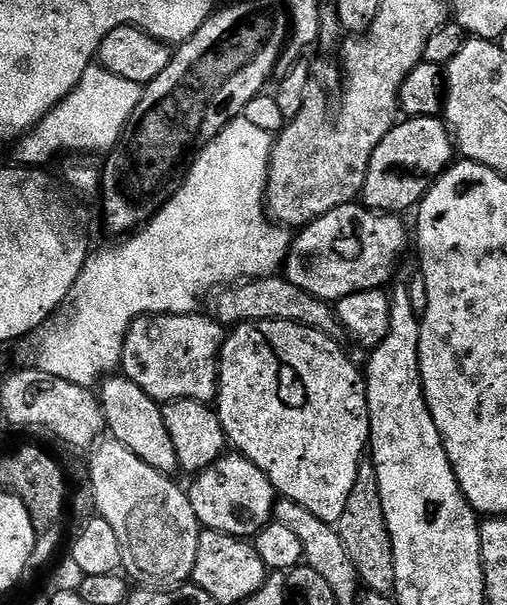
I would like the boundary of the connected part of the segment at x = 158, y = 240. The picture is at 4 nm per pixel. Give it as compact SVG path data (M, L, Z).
M244 116L235 118L232 122L227 123L198 152L197 157L193 159L189 169L186 170L185 177L181 179L180 188L173 193L171 200L162 206L157 215L150 218L132 236L126 237L122 241L125 242L122 246L117 246L114 250L101 250L98 254L97 251L90 253L89 259L85 261L85 267L81 269L77 283L73 285L73 290L64 303L63 309L56 317L46 322L40 333L32 339L32 341L34 340L32 365L51 376L59 376L59 380L71 380L71 384L79 384L90 388L96 387L102 379L112 375L121 366L121 353L123 352L125 334L128 332L129 325L141 315L195 314L202 309L201 301L205 297L208 299L214 293L213 286L221 288L226 284L236 284L250 278L268 278L276 275L284 267L285 260L289 256L291 234L286 227L274 222L269 217L265 205L265 190L269 187L269 161L273 155L274 141L274 135L263 132L255 124L250 124Z

